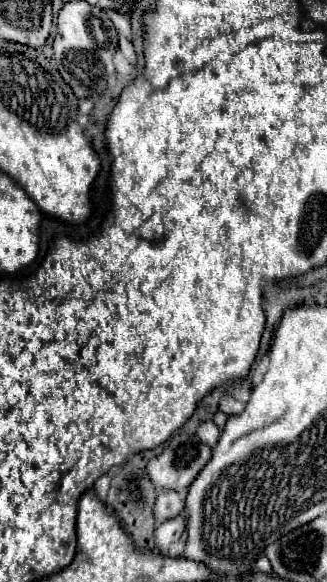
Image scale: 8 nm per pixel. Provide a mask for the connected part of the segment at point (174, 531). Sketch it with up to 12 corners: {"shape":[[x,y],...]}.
{"shape":[[186,515],[164,521],[156,529],[158,553],[168,555],[168,547],[186,529]]}

